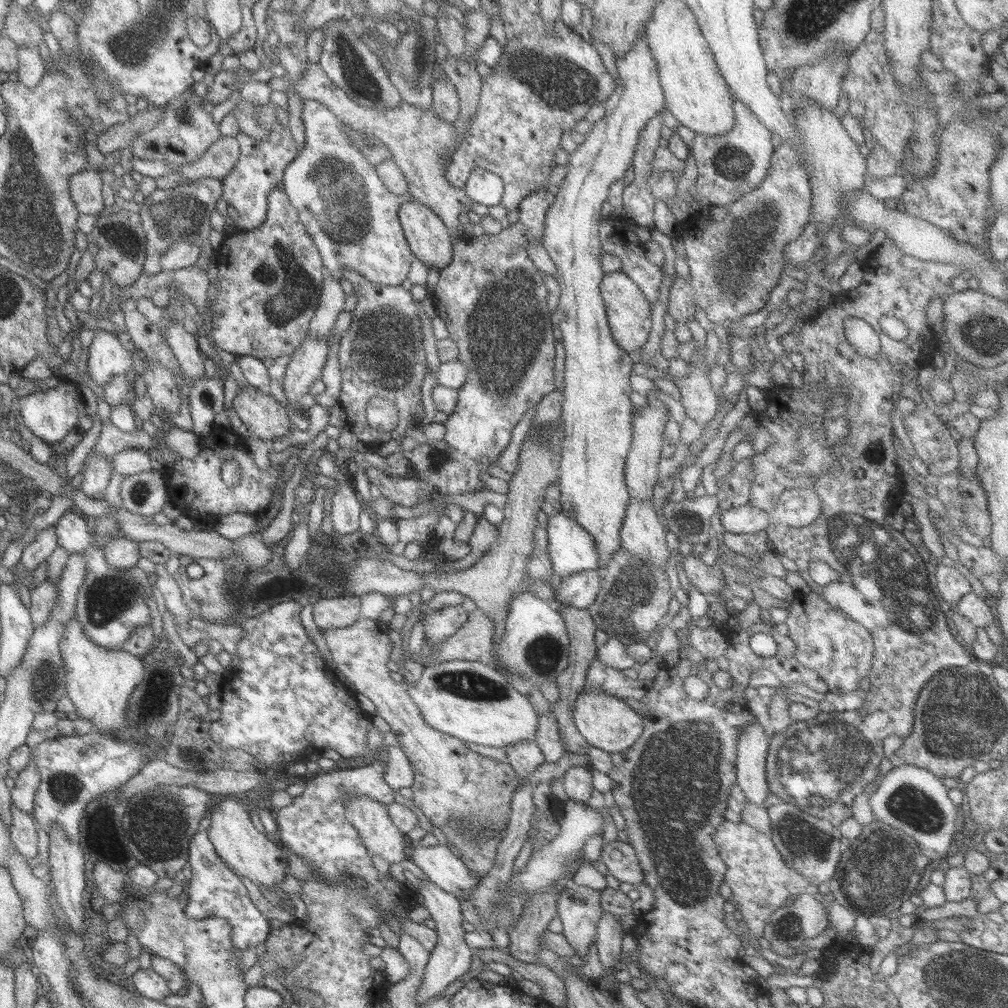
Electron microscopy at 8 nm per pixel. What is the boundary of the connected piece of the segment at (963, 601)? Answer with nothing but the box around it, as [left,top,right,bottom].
[949,592,995,628]

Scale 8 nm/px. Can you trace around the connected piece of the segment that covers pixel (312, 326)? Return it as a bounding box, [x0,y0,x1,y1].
[307,272,346,339]

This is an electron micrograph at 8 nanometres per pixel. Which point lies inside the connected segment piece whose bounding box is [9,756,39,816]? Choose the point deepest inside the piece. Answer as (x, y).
(23, 792)

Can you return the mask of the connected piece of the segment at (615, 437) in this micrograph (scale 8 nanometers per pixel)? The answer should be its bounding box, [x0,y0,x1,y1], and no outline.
[540,34,664,572]

